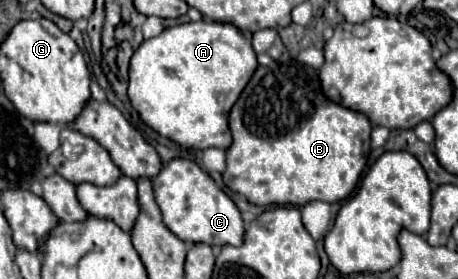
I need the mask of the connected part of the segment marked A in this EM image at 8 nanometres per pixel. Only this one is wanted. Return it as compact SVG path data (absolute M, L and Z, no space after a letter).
M200 21L184 23L164 29L158 37L144 41L130 59L130 85L128 97L132 107L138 111L140 119L152 127L158 135L172 139L186 149L228 149L232 145L232 135L228 131L228 113L242 89L248 85L250 77L258 67L256 53L248 37L230 23Z

